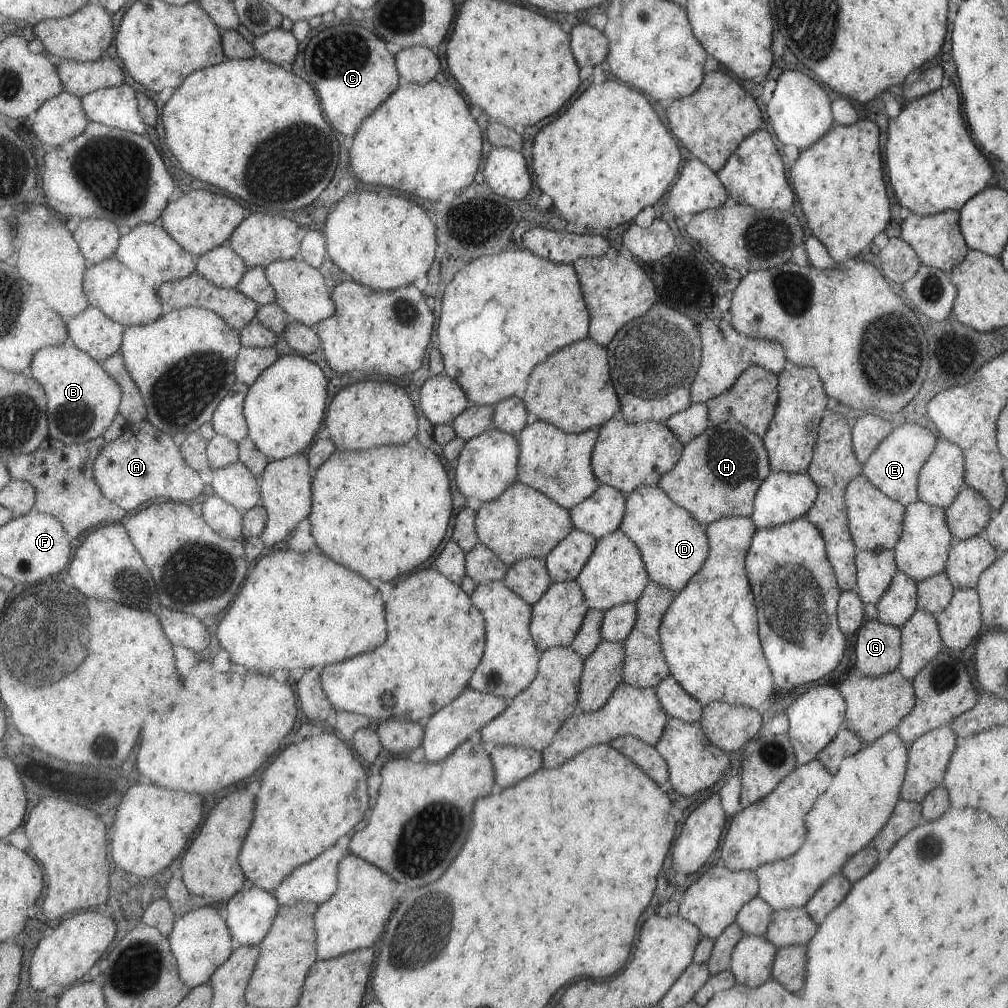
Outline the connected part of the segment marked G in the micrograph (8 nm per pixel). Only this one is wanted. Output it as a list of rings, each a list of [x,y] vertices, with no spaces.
[[[865,620],[855,634],[855,664],[865,676],[893,672],[900,661],[900,628]]]

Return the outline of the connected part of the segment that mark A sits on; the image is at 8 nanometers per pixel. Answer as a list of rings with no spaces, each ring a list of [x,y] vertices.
[[[149,420],[126,425],[114,441],[109,441],[94,462],[94,475],[105,496],[127,510],[135,510],[159,496],[190,504],[206,485],[201,473],[186,461],[173,435],[159,430]]]

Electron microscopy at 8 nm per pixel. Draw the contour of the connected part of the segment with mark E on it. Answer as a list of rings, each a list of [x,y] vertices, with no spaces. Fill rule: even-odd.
[[[905,423],[894,426],[862,465],[862,475],[887,498],[906,507],[918,500],[916,486],[919,469],[932,453],[937,441],[936,436],[921,425]]]

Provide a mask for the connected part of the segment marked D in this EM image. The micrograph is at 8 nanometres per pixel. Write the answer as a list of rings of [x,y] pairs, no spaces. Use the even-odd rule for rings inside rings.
[[[657,485],[637,487],[627,495],[626,514],[623,515],[619,531],[626,533],[637,545],[645,562],[649,581],[670,588],[676,593],[701,568],[708,555],[709,545],[704,525],[697,522],[684,508],[675,504]]]

